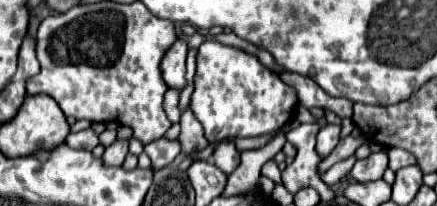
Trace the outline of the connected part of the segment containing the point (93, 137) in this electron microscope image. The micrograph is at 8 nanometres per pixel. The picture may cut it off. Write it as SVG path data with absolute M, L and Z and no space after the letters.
M84 129L84 131L78 131L78 133L70 133L66 137L66 143L72 149L88 149L88 151L92 151L100 141L98 141L98 135L92 129Z

